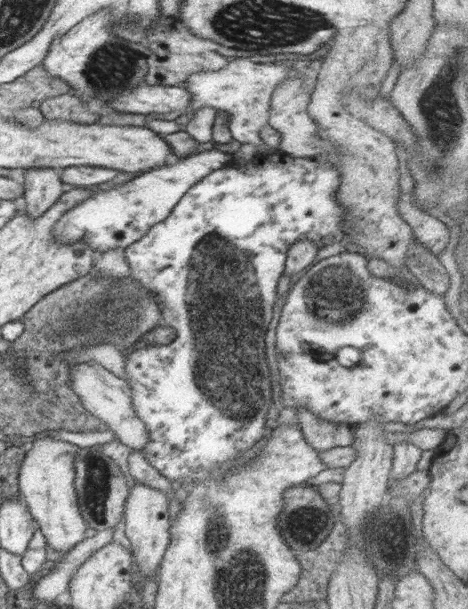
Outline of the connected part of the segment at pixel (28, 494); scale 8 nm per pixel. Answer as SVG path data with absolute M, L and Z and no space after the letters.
M46 433L38 435L29 446L20 468L18 487L31 516L45 537L46 548L53 547L62 559L78 542L86 538L85 530L89 527L79 510L75 488L75 455L82 448L63 440L55 440Z

